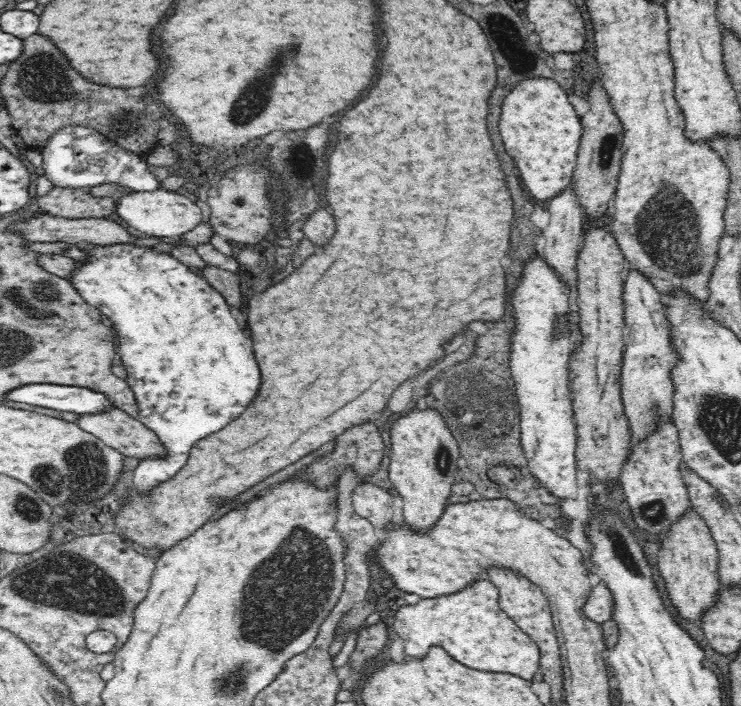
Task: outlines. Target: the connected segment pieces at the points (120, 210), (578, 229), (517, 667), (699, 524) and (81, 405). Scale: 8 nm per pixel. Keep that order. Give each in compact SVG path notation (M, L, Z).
M162 188L150 192L134 191L122 196L116 204L115 212L128 226L147 236L158 238L181 236L202 222L201 207L196 199L183 191L174 192Z
M574 184L565 186L564 190L559 192L552 200L546 201L546 211L550 213L549 223L543 228L543 245L544 253L542 254L546 263L560 275L560 279L570 287L573 296L576 294L577 288L577 256L581 249L581 242L583 241L584 231L584 212L583 207L580 205L579 197L574 191Z
M476 580L456 594L420 599L416 604L401 606L393 616L393 630L403 640L405 654L414 659L424 658L431 646L438 645L464 666L489 673L508 673L530 681L538 672L540 649L500 608L499 592L486 580Z
M692 508L669 526L661 544L658 568L666 582L666 589L672 604L676 606L676 610L680 612L683 619L702 620L704 612L713 607L717 594L723 587L718 575L717 547L708 525Z
M27 384L19 386L4 396L7 400L44 406L77 415L105 411L114 407L109 398L89 388L53 384Z

